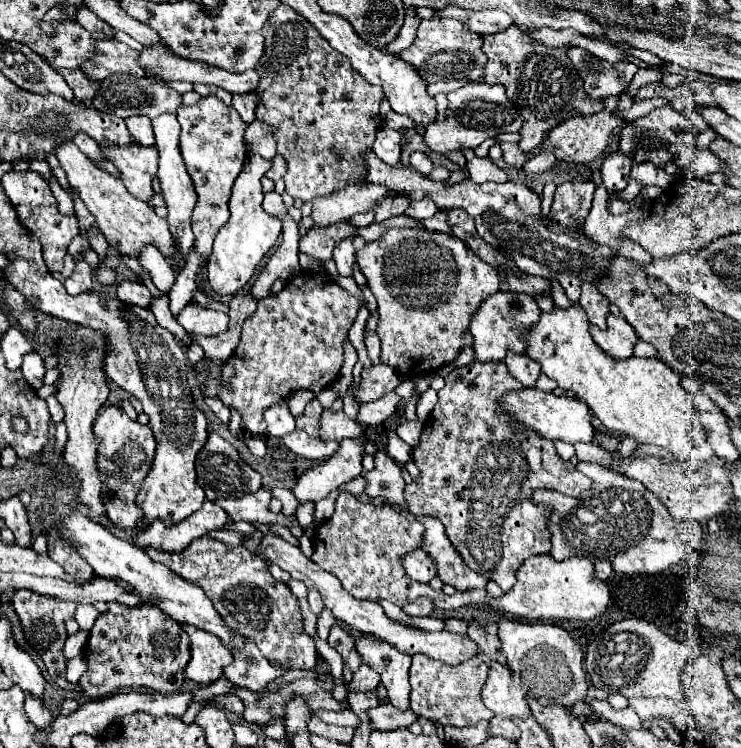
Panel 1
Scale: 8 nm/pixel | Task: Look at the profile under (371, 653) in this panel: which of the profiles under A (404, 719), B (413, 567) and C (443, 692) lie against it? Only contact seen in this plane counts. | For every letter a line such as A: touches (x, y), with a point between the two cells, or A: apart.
A: touches (395, 706)
B: apart
C: touches (409, 683)

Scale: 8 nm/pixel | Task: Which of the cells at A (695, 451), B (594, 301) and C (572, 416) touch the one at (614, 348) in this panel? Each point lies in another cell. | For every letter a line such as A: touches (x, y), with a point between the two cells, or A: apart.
A: touches (603, 350)
B: touches (600, 327)
C: apart

